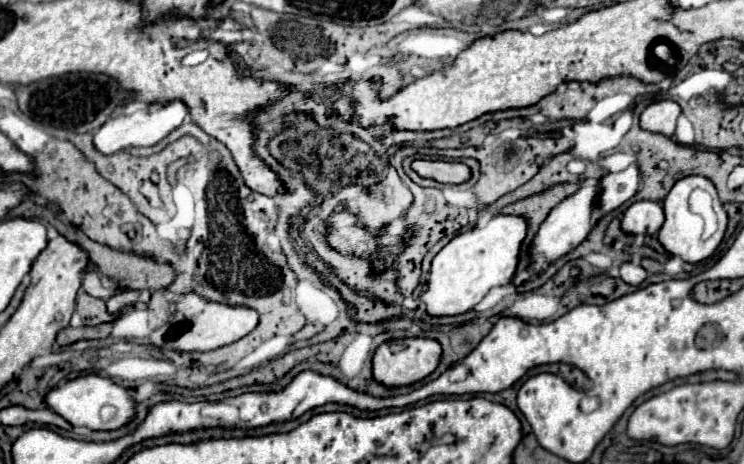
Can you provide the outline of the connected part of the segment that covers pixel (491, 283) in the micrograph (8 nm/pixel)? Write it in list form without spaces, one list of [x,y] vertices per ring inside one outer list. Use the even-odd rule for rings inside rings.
[[[494,216],[484,228],[472,228],[472,230],[452,238],[432,260],[428,290],[424,290],[420,296],[420,300],[426,304],[426,312],[430,316],[464,314],[464,312],[472,310],[488,294],[488,290],[508,284],[512,280],[512,274],[516,272],[518,248],[522,244],[524,236],[526,236],[526,220],[522,216]]]

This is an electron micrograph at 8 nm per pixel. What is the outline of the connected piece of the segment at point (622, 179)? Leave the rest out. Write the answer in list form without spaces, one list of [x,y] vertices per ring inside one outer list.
[[[630,164],[626,170],[616,174],[606,174],[602,178],[602,184],[598,186],[600,188],[600,196],[596,196],[598,214],[604,216],[616,210],[626,200],[630,200],[638,192],[638,184],[640,184],[638,164]]]

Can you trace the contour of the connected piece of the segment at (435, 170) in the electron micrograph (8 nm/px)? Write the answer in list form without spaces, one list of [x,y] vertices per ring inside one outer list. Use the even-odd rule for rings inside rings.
[[[412,160],[412,170],[422,178],[432,178],[442,184],[464,184],[472,176],[466,164],[444,160]]]

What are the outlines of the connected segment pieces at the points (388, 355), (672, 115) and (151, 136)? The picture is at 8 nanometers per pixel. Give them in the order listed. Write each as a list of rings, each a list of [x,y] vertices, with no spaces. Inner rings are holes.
[[[404,338],[404,340],[392,340],[392,342],[384,342],[372,360],[374,366],[374,380],[388,386],[388,388],[396,388],[396,386],[410,386],[414,382],[420,382],[422,378],[426,378],[428,374],[432,374],[438,366],[442,348],[436,340],[430,338]]]
[[[672,100],[654,102],[642,112],[640,128],[648,130],[648,132],[658,132],[658,134],[664,134],[664,136],[672,138],[680,112],[682,112],[680,106],[676,102],[672,102]]]
[[[132,100],[125,107],[117,108],[113,113],[112,120],[106,120],[94,132],[92,142],[94,142],[94,148],[104,156],[110,156],[114,152],[120,152],[120,150],[132,148],[132,146],[152,146],[152,144],[158,144],[174,128],[178,128],[182,124],[182,120],[186,118],[186,114],[188,114],[188,108],[182,102],[148,105],[142,101]],[[140,104],[145,107],[138,107]]]

